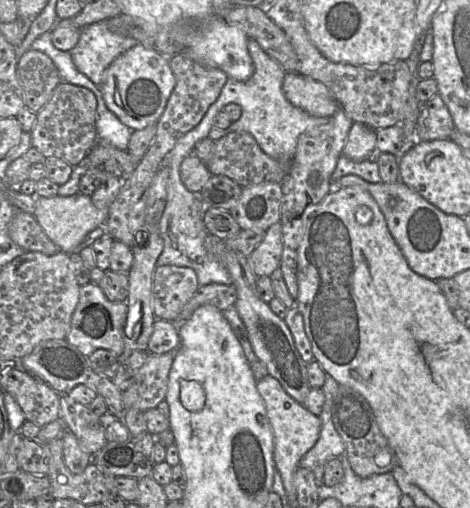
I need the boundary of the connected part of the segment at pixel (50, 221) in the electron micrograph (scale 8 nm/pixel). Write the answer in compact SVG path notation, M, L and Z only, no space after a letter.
M80 193L71 196L39 197L35 198L36 208L34 217L47 237L56 244L62 252L75 253L86 236L97 227L104 226L109 208L99 209L94 206L90 196Z

